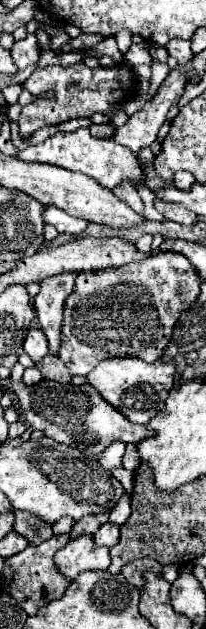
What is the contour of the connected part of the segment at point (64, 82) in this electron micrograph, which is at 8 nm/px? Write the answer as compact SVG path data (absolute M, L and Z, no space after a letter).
M76 63L70 67L50 65L44 69L36 69L22 85L32 95L46 93L46 91L56 93L54 99L38 99L38 101L32 101L30 105L22 107L22 113L18 119L22 137L32 135L36 129L40 129L44 125L56 125L56 123L68 121L68 119L76 119L76 117L90 117L96 111L108 111L116 103L120 103L124 97L128 99L132 95L132 91L134 91L134 95L138 91L136 73L134 73L134 83L132 83L132 69L124 63L118 63L114 67L98 67L98 69L90 69L84 63Z

